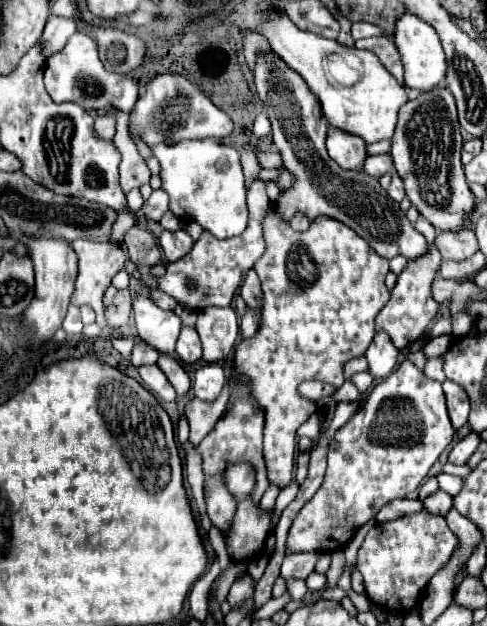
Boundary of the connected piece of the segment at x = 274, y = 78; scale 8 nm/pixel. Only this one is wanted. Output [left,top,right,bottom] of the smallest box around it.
[254,56,428,260]

